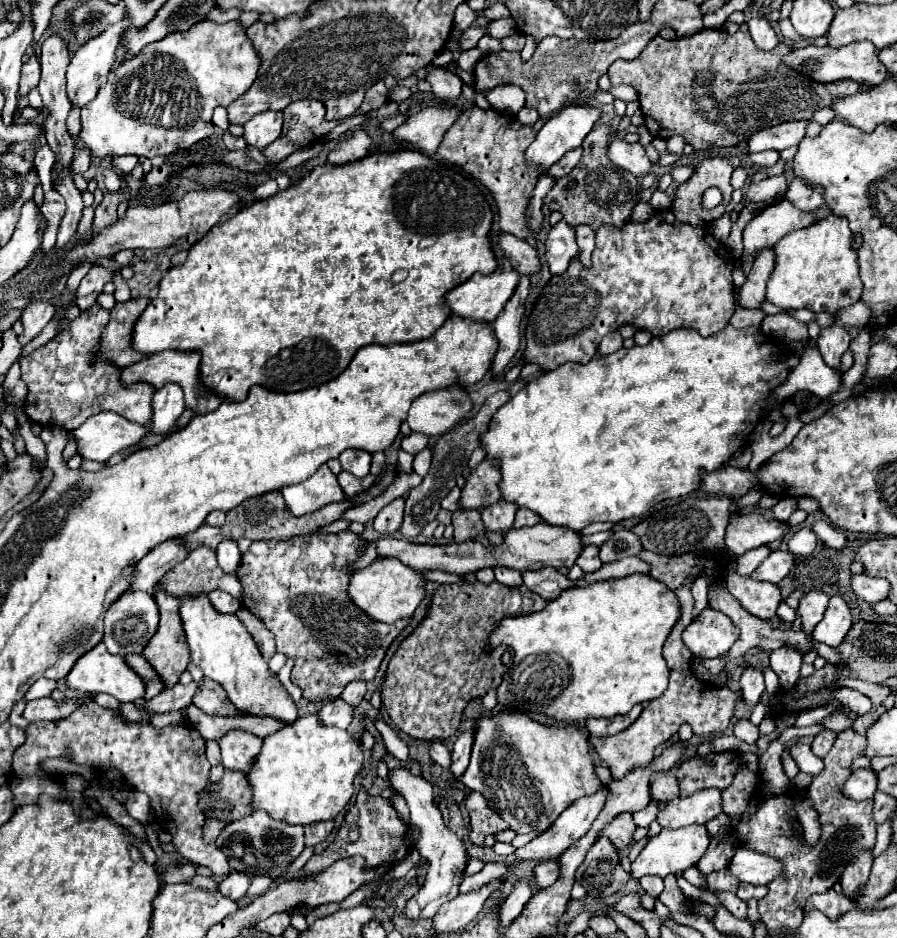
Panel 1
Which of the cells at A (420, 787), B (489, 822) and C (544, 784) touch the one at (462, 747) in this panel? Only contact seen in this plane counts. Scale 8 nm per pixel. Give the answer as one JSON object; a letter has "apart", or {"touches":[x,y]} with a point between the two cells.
{"A":"apart","B":"apart","C":{"touches":[470,753]}}

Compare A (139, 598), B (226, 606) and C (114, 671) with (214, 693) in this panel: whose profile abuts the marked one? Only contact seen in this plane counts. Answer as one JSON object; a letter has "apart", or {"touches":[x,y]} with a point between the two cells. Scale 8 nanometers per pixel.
{"A":"apart","B":"apart","C":"apart"}

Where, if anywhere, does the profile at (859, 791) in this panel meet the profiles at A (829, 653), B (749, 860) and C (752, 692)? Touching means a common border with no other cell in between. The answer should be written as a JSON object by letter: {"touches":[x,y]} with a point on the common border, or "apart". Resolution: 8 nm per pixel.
{"A":"apart","B":"apart","C":"apart"}

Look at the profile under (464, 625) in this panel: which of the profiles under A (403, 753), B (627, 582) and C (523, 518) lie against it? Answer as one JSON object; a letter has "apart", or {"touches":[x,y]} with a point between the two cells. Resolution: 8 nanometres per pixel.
{"A":{"touches":[393,726]},"B":{"touches":[510,616]},"C":"apart"}

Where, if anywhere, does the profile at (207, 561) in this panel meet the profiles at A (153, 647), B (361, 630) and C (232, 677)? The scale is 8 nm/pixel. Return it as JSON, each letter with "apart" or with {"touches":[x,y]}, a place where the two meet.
{"A":{"touches":[167,592]},"B":{"touches":[241,585]},"C":{"touches":[186,592]}}

